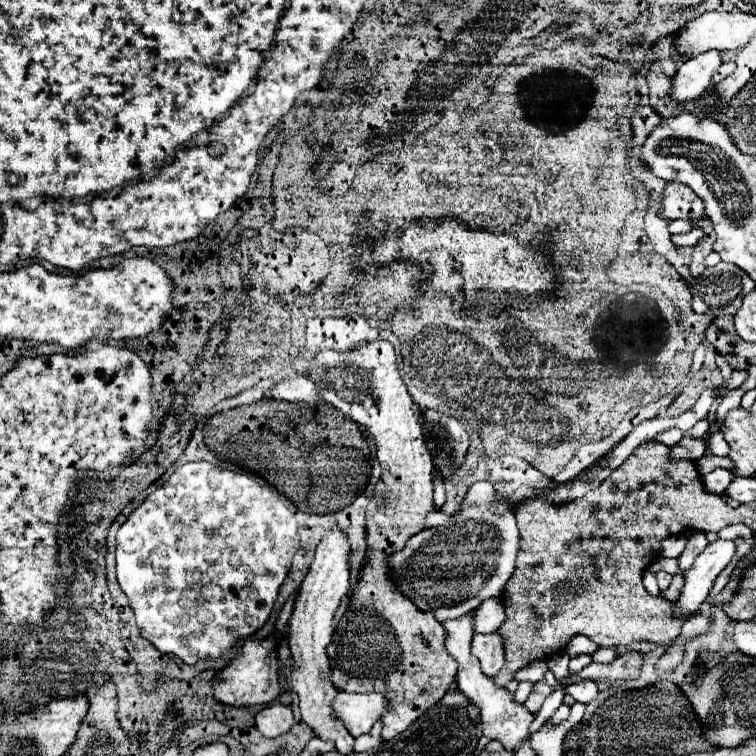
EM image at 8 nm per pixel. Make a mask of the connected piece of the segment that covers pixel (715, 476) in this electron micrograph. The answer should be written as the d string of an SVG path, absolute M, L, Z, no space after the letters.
M714 469L712 473L708 473L708 475L702 477L702 485L704 485L704 489L708 493L720 495L728 487L728 483L732 479L734 479L734 475L730 475L730 471L726 471L726 469Z

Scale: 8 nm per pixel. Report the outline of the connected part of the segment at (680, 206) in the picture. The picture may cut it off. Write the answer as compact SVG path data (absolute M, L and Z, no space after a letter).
M668 181L664 187L658 215L664 219L700 219L704 217L704 203L688 185Z

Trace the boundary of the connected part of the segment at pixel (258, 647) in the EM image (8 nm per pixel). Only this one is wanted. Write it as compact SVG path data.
M246 639L242 651L228 661L228 665L214 675L212 689L214 699L222 705L234 705L234 707L250 707L250 705L264 705L274 701L280 695L280 683L278 683L278 645L272 639Z

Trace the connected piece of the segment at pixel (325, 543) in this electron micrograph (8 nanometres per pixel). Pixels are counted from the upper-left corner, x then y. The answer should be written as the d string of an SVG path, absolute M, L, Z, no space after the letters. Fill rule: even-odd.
M330 531L322 537L314 563L300 585L300 593L294 603L294 613L288 629L288 645L294 659L292 691L300 699L302 721L324 741L332 741L340 753L352 753L354 737L346 731L342 721L330 717L330 703L338 689L330 681L330 661L326 657L326 645L332 639L332 619L350 589L350 543L342 531Z

